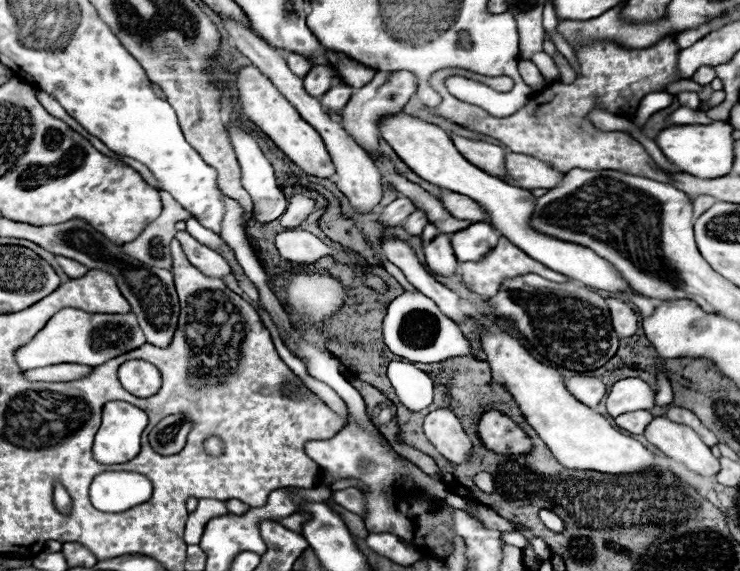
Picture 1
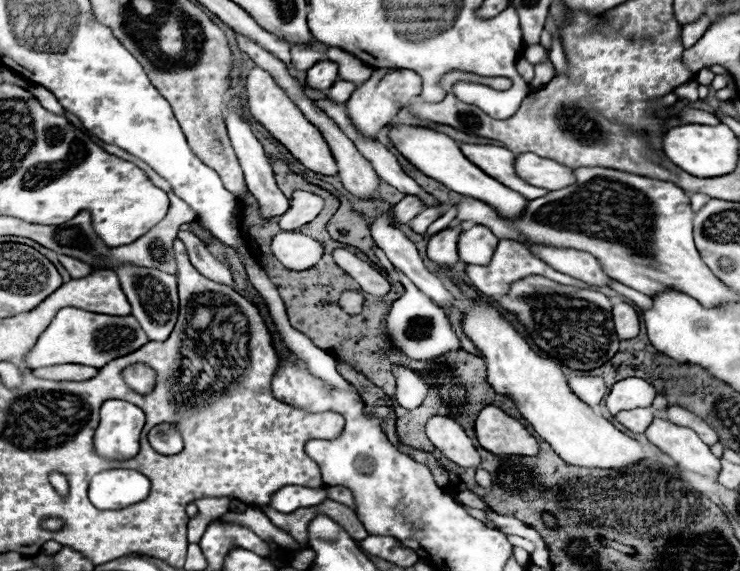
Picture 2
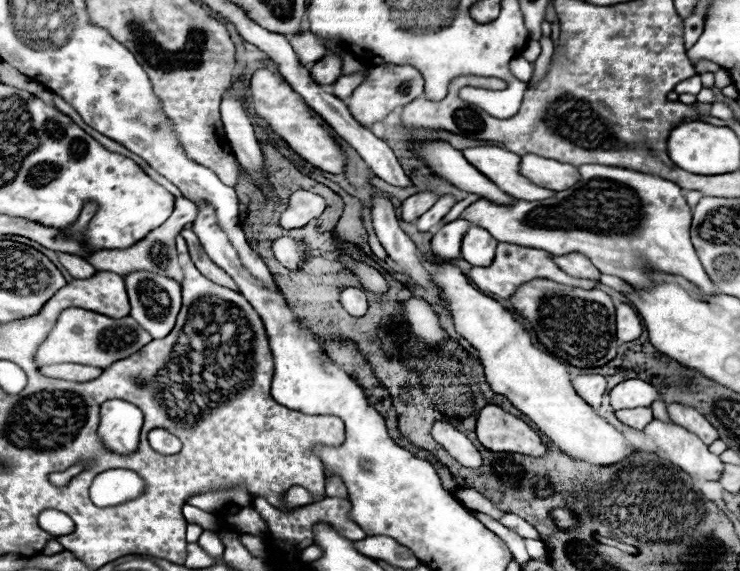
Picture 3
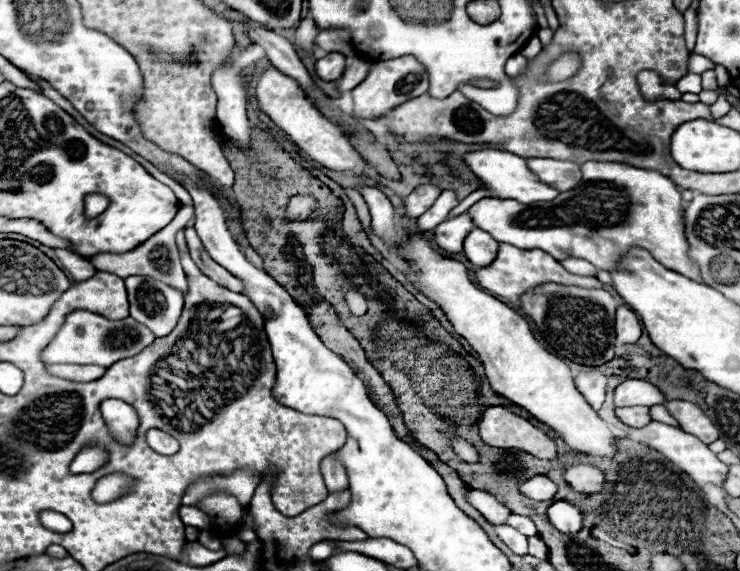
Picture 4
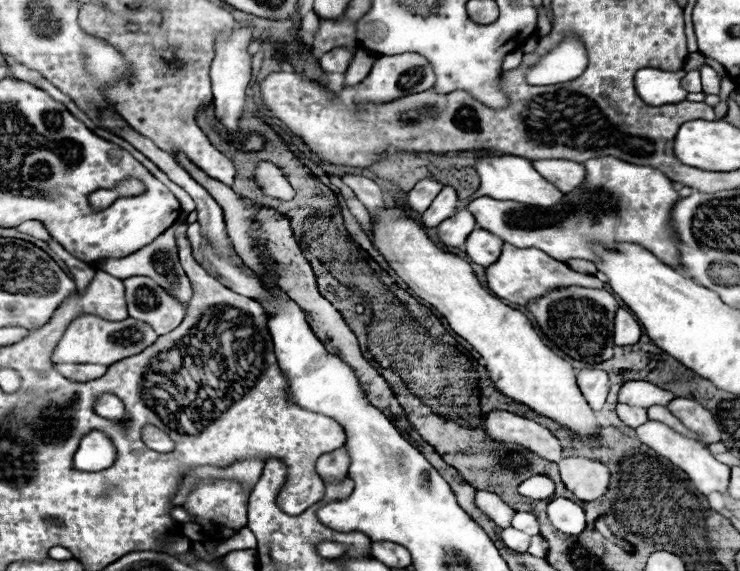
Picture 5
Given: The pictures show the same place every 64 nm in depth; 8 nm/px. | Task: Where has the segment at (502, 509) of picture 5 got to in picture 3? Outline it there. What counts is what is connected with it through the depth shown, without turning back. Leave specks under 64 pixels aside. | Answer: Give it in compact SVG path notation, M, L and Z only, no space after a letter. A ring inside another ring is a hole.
M460 490L458 492L458 500L466 508L476 512L482 512L482 514L488 514L494 520L498 520L498 518L504 516L504 510L498 510L496 504L492 504L484 494L480 494L476 490Z

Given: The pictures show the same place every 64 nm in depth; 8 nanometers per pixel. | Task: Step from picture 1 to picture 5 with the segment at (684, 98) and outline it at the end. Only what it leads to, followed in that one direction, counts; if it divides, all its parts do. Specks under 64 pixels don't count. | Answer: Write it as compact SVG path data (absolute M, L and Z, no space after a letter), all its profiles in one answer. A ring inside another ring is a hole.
M692 70L684 76L682 80L682 86L688 90L688 92L702 92L702 86L700 86L700 72L698 70Z

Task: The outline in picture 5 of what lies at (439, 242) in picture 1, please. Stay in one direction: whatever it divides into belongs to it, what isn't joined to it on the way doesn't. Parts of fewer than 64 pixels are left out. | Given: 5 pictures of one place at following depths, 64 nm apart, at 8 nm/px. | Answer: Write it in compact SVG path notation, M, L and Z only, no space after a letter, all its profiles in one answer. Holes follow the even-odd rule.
M460 210L438 226L438 238L446 246L460 248L464 246L466 236L470 236L472 230L474 230L474 216L468 210Z

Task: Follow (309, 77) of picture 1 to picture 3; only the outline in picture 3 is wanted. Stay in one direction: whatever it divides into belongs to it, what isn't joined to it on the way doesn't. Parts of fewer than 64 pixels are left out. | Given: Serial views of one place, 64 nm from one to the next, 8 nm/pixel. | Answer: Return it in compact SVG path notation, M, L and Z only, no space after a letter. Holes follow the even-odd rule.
M326 54L310 68L310 74L318 84L334 84L334 80L342 76L342 58L336 54Z

